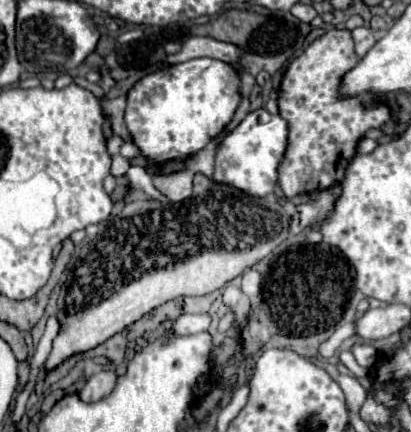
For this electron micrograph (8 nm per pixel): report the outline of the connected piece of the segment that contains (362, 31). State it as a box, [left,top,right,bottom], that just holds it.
[352,28,376,58]

